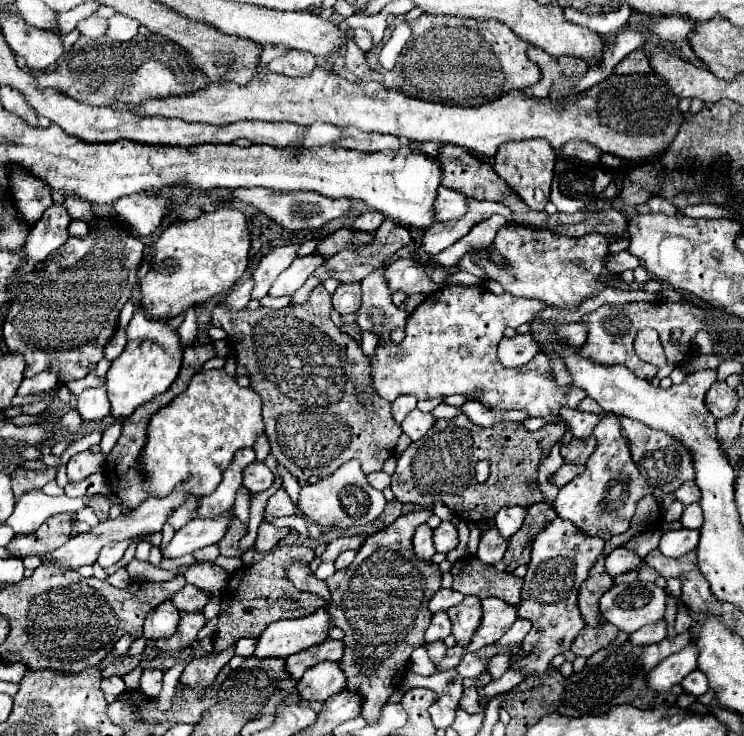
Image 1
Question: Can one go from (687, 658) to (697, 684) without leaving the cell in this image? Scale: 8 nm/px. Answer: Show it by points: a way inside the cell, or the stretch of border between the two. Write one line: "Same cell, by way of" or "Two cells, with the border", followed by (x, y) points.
Two cells, with the border (681, 685), (683, 678), (685, 678), (687, 674), (690, 674), (691, 672), (693, 672), (693, 670), (698, 669)

